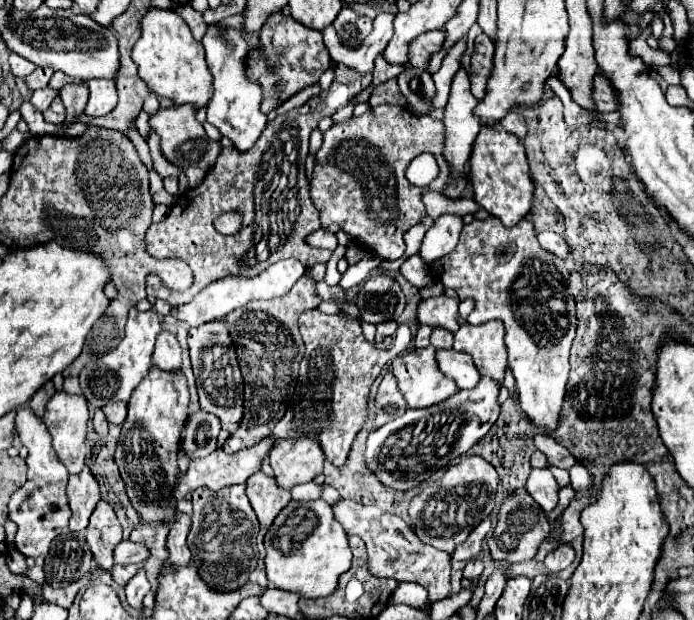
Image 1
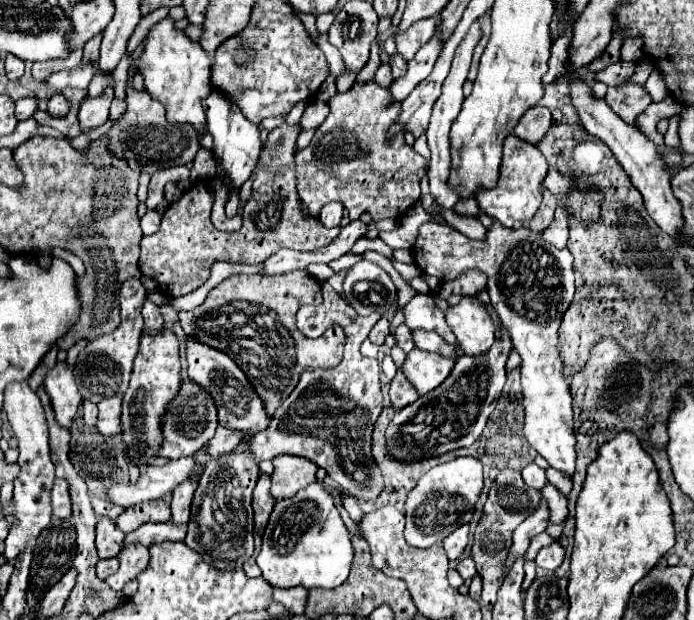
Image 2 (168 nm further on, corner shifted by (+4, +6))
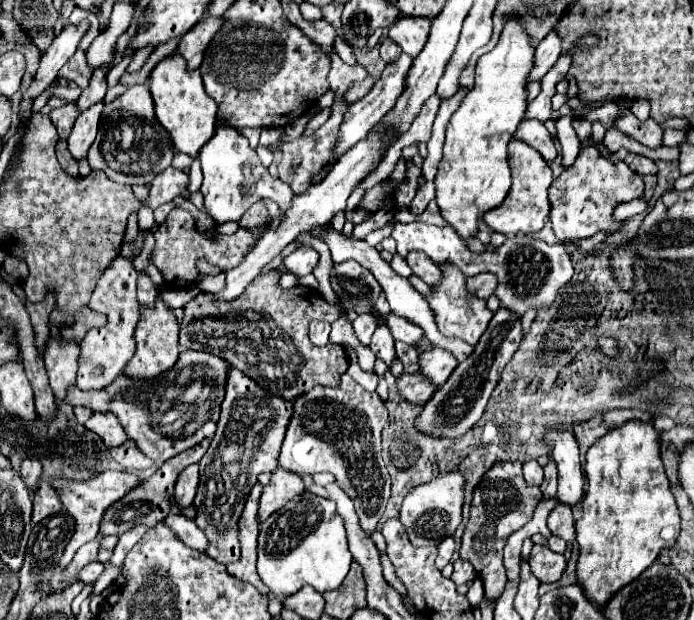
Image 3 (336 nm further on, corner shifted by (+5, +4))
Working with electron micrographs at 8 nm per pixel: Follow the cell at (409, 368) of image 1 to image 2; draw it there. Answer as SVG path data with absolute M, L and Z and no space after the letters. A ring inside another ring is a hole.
M414 347L404 361L402 373L420 395L426 395L450 375L452 367L454 367L452 359Z

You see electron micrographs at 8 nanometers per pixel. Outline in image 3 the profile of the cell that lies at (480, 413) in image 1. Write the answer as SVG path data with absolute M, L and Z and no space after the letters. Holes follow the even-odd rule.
M499 307L499 311L489 321L487 331L475 345L475 351L471 357L467 357L459 367L451 373L445 385L439 387L439 391L427 401L423 413L417 417L415 427L421 429L425 435L431 437L461 437L465 435L483 415L487 401L491 397L491 391L495 389L501 369L509 363L513 353L519 349L519 343L523 341L523 327L521 317L515 317L515 313L509 313L509 309Z

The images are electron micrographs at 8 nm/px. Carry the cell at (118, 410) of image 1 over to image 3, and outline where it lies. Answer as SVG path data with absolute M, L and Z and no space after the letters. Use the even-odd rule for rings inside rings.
M93 413L93 417L85 423L85 427L97 433L109 449L119 447L127 441L127 433L123 433L123 427L119 425L113 413Z

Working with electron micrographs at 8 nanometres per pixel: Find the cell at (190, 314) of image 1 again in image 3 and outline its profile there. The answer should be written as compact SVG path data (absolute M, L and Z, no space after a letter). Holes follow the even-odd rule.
M299 247L285 259L285 267L295 275L309 275L319 263L319 253L313 247Z

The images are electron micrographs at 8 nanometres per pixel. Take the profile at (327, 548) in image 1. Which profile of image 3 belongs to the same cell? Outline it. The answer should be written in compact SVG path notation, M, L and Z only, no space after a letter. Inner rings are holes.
M301 493L295 499L291 499L285 507L275 511L269 519L265 519L259 525L259 541L257 541L257 573L263 579L263 583L273 591L275 597L285 599L293 593L297 593L301 587L311 585L319 593L337 589L353 561L349 549L347 549L347 533L345 533L345 521L337 513L337 507L333 501L311 495L311 493Z

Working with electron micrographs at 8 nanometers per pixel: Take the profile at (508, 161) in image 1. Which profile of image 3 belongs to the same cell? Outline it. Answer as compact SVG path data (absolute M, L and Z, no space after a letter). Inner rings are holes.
M513 139L509 143L509 165L511 165L511 175L513 175L513 187L499 207L495 207L483 215L483 221L493 231L503 233L503 235L537 233L543 229L543 225L549 217L547 189L553 181L553 171L547 165L547 161L535 149L531 149L527 143L517 141L517 139Z

